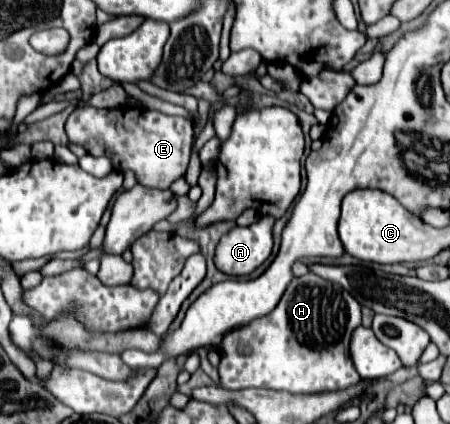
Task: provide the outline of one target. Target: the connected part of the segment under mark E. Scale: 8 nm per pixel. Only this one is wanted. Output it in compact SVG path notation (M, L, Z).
M95 106L75 108L65 124L71 142L85 146L89 154L107 156L115 170L133 170L137 182L149 188L169 188L181 178L189 166L189 152L193 144L193 122L181 116L167 116L157 110L131 110L129 106L101 110Z

